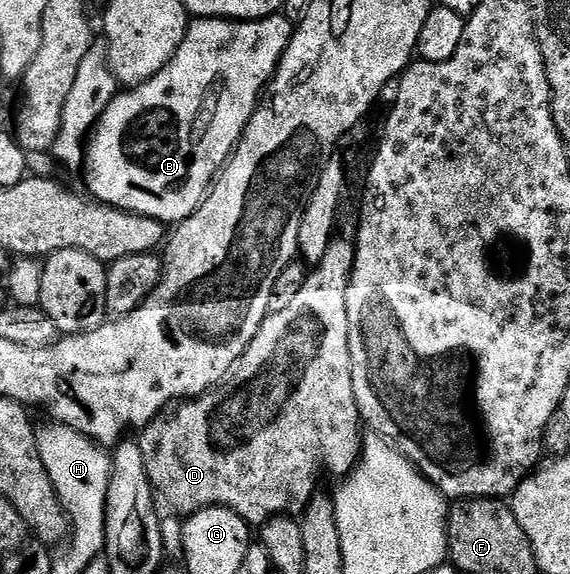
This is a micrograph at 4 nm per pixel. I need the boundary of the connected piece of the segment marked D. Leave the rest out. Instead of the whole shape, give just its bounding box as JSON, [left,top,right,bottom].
[137,223,365,526]

